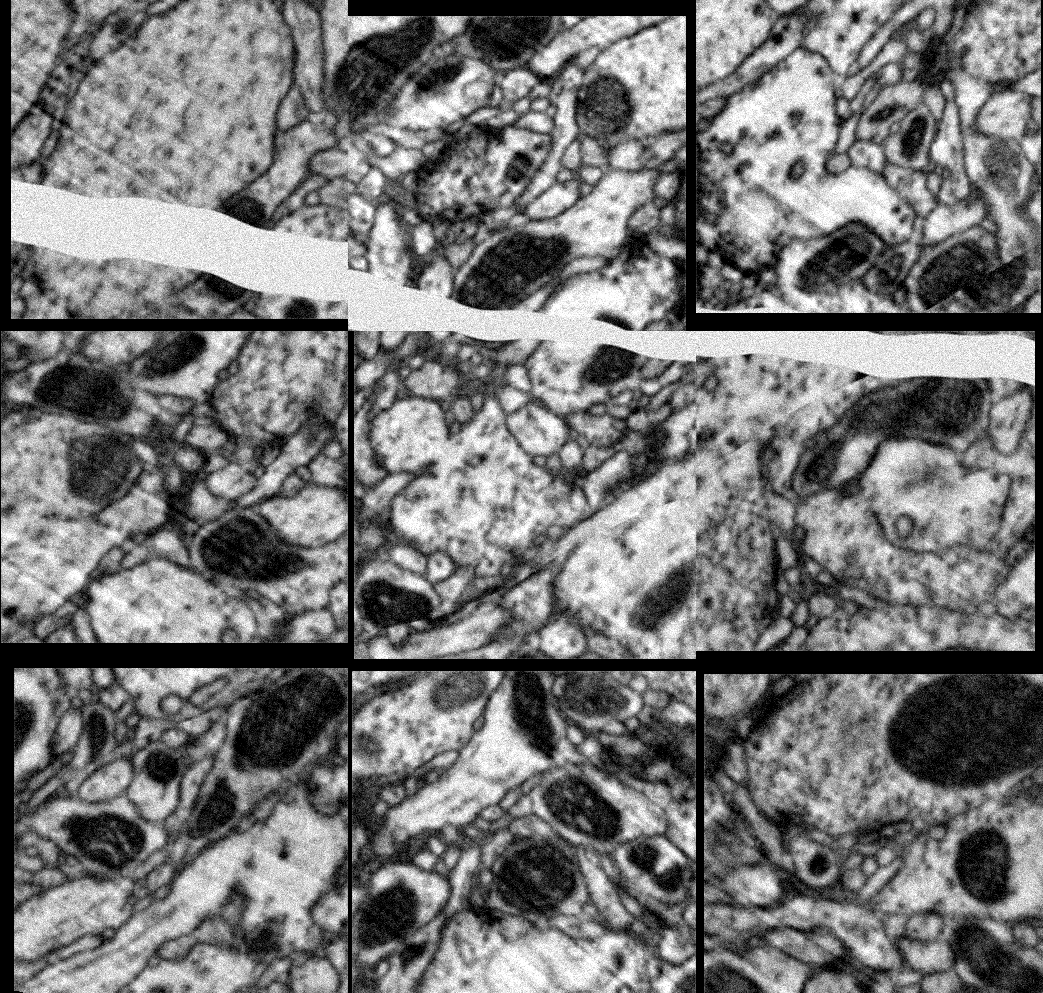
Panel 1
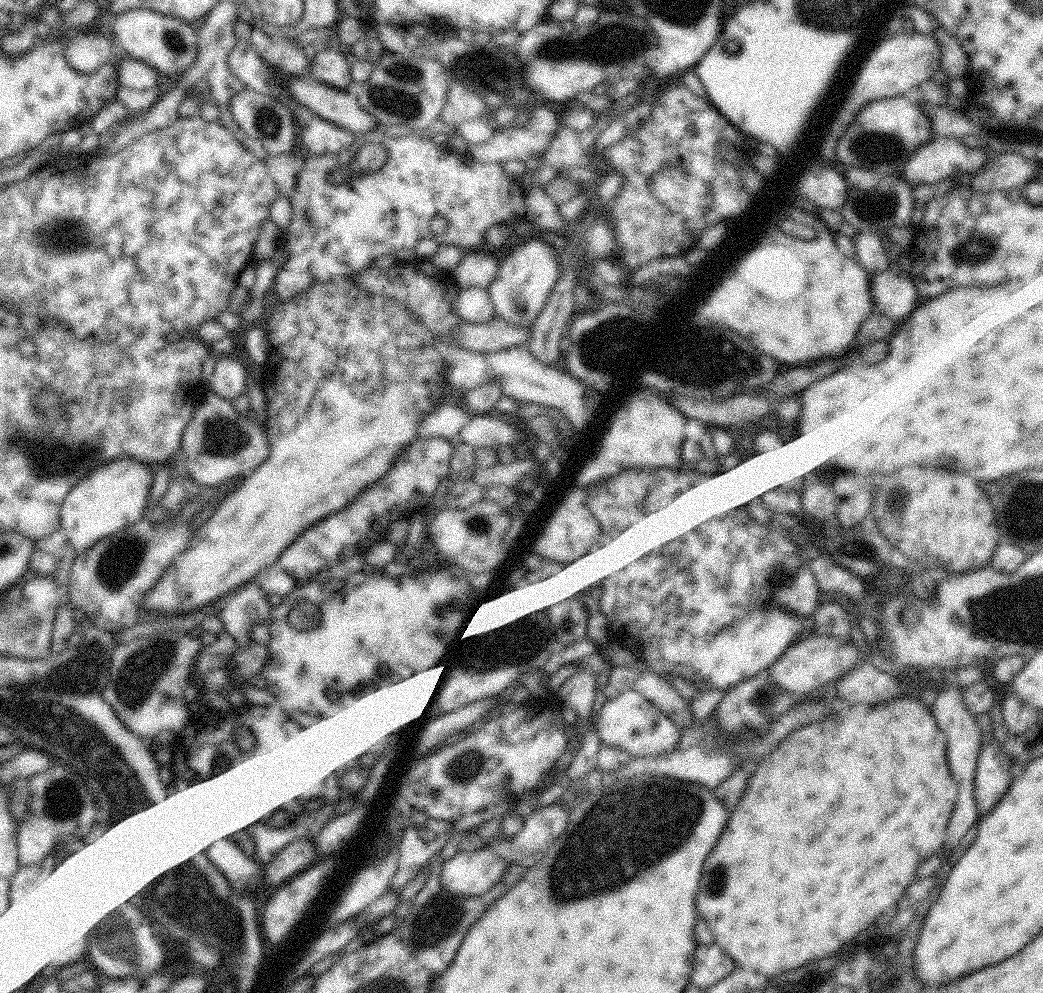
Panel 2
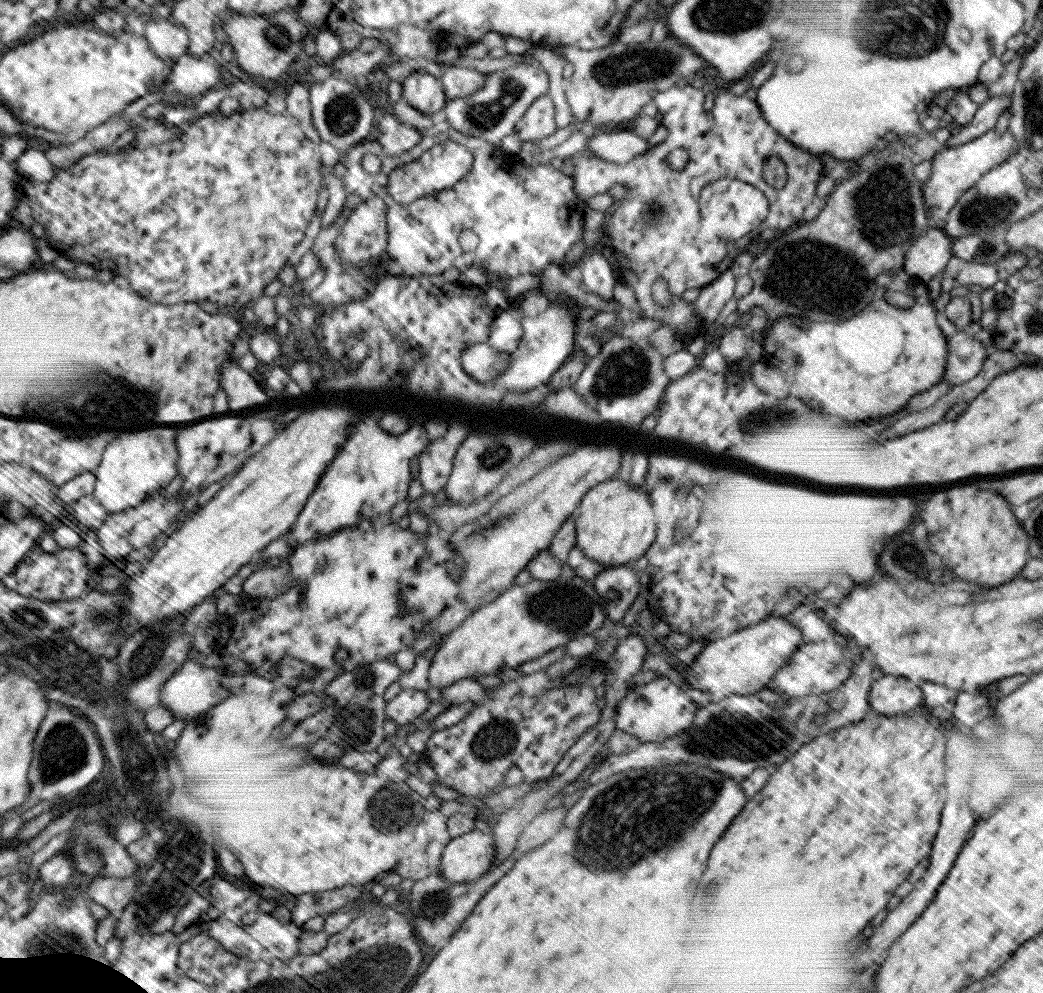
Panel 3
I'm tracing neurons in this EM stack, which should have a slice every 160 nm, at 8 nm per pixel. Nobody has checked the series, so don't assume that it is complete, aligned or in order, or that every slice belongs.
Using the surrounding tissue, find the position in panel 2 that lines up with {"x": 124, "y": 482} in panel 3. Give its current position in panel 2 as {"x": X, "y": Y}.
{"x": 85, "y": 538}

